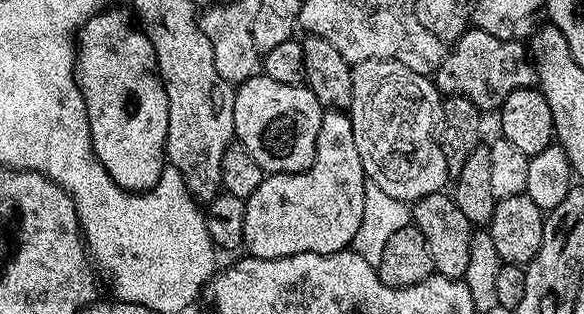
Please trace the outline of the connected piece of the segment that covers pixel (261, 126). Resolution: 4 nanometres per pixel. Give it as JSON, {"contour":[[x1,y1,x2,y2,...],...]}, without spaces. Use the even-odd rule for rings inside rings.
{"contour":[[258,75,248,77,236,86,235,99,236,140,259,163,266,174,301,173,311,167,317,150,323,107,319,99,304,84,275,83,275,79]]}

